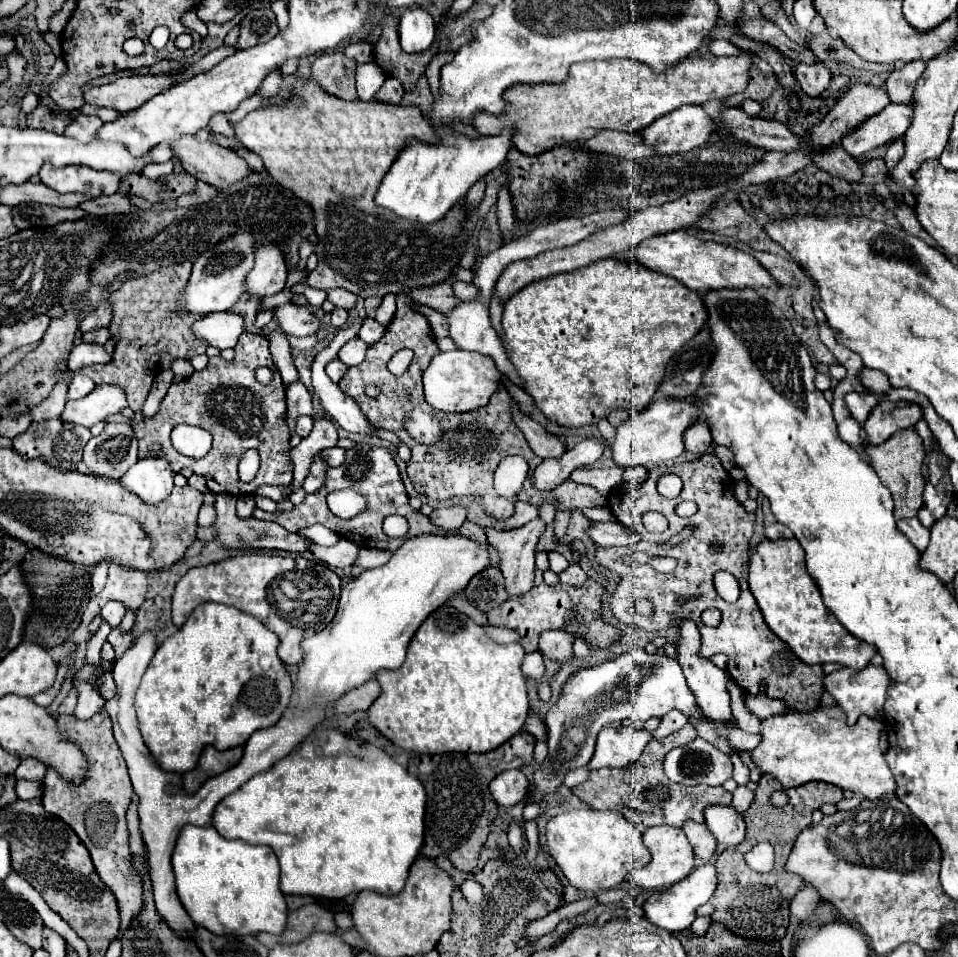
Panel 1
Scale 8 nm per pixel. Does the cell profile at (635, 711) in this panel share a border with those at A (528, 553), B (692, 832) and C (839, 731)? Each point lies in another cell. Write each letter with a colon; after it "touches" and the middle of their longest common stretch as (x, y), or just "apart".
A: apart
B: apart
C: touches (759, 743)

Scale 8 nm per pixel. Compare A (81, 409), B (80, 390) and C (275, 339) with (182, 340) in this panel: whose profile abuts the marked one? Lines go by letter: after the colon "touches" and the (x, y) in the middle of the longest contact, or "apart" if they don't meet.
A: touches (117, 385)
B: touches (88, 377)
C: apart

